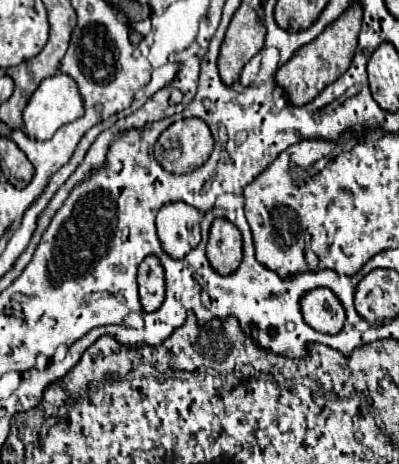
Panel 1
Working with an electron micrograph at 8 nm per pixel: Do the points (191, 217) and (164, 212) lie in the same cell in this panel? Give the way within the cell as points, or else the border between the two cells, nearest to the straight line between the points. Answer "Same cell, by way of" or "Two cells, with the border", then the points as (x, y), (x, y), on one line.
Same cell, by way of (177, 215)

